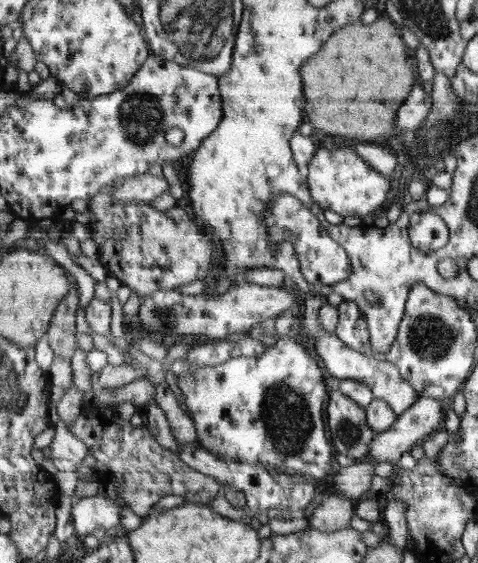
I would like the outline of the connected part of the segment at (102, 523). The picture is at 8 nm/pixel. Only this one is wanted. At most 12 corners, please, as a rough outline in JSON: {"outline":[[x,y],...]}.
{"outline":[[99,494],[75,501],[77,535],[119,532],[121,500]]}

